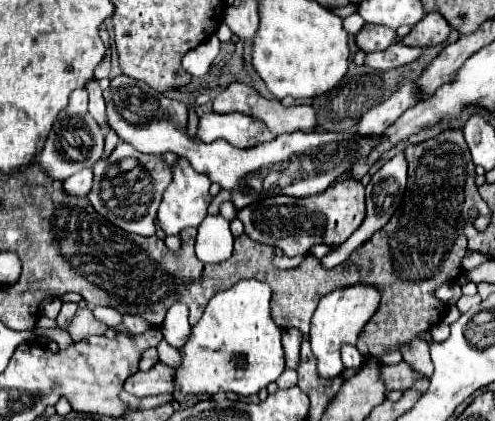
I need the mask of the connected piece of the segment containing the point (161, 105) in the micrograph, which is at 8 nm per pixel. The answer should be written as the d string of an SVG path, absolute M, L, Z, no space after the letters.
M125 74L111 80L111 86L103 92L103 98L107 104L107 124L117 132L121 140L133 144L139 152L145 154L173 152L181 158L187 158L197 172L207 174L209 180L217 182L231 194L231 202L237 210L259 202L263 196L271 198L275 194L291 194L305 198L319 194L343 174L347 174L357 160L367 158L383 140L383 136L339 132L293 132L281 134L263 146L243 150L227 144L225 140L205 144L197 136L191 138L187 122L189 112L183 102L171 100L145 82Z

